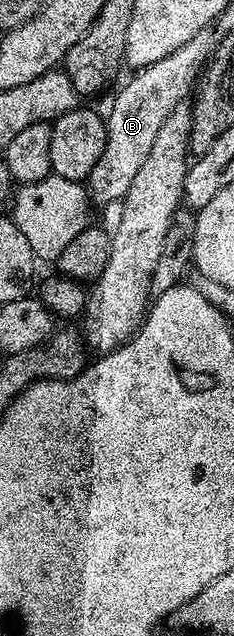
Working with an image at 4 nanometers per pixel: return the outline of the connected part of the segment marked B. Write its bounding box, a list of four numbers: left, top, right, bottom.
[88,29,216,203]

